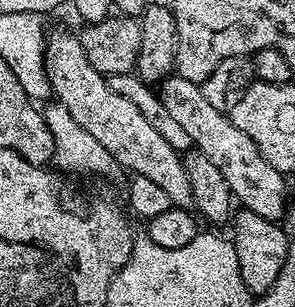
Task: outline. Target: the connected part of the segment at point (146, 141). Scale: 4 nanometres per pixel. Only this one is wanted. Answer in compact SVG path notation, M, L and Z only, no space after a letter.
M57 31L46 38L45 68L56 102L61 103L63 109L75 117L76 123L91 133L91 137L95 137L98 147L111 153L118 168L126 167L133 175L151 177L151 181L156 181L167 197L171 197L174 207L193 207L191 180L187 178L182 152L167 145L155 125L143 117L139 105L127 101L127 97L119 97L119 93L111 89L108 78L99 74L87 61L87 53L83 53L80 38L76 34Z

